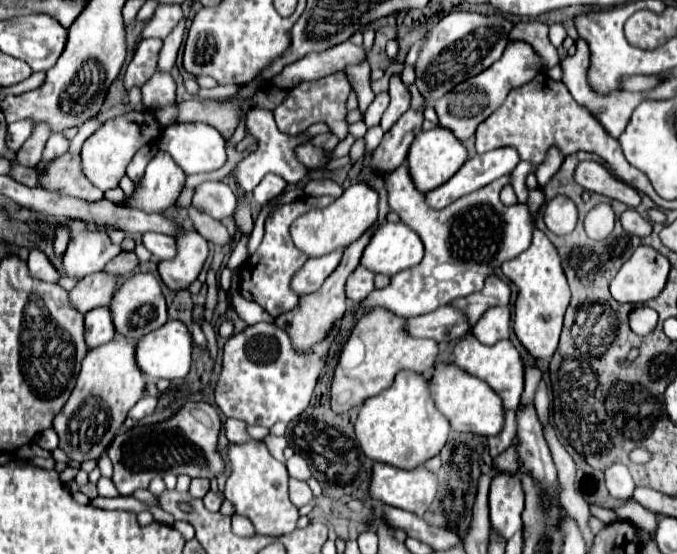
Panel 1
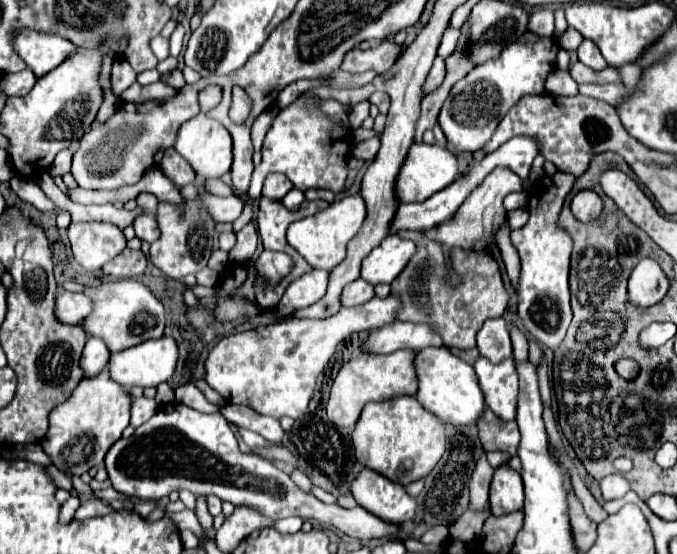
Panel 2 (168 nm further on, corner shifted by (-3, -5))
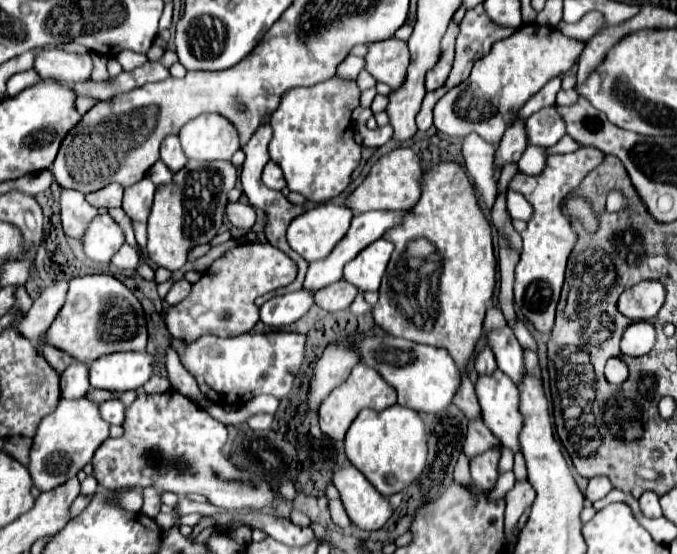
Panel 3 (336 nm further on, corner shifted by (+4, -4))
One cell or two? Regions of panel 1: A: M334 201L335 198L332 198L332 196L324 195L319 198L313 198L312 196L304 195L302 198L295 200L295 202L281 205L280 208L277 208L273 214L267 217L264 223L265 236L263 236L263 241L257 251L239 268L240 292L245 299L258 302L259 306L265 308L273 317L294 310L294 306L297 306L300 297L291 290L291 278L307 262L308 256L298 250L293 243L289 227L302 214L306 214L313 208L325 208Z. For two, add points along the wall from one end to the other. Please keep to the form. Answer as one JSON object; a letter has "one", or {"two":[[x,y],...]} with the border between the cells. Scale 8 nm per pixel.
{"A":"one"}

